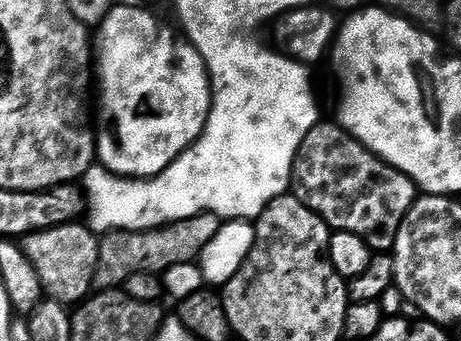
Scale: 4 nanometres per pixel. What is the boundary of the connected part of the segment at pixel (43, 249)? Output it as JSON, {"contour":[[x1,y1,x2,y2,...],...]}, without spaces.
{"contour":[[87,224,59,225,53,229,44,229,41,233,30,233,23,238,22,248,30,263,34,263,44,292,51,300,63,301,72,307,83,302,93,292,92,284,98,281,100,271,102,241]]}

